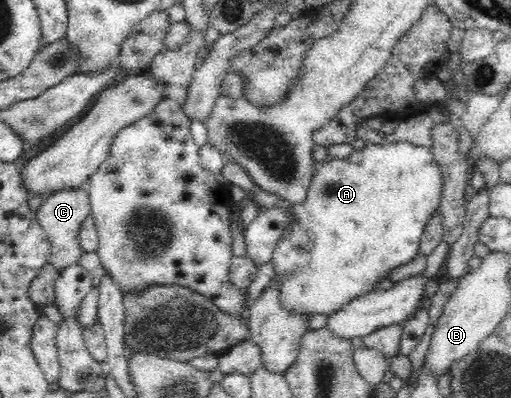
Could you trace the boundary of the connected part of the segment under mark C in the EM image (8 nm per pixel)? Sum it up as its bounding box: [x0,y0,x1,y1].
[36,183,92,270]

